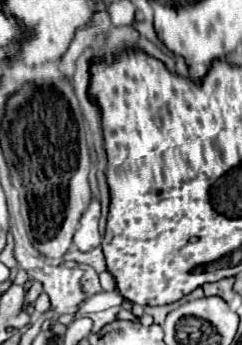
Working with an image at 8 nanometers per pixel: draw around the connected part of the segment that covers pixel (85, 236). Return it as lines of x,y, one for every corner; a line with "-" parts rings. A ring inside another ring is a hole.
93,200
87,208
87,212
81,218
81,226
73,236
75,246
81,252
89,252
93,248
97,248
101,244
101,234
97,230
97,222
99,222
99,214
101,214
101,206
97,200

